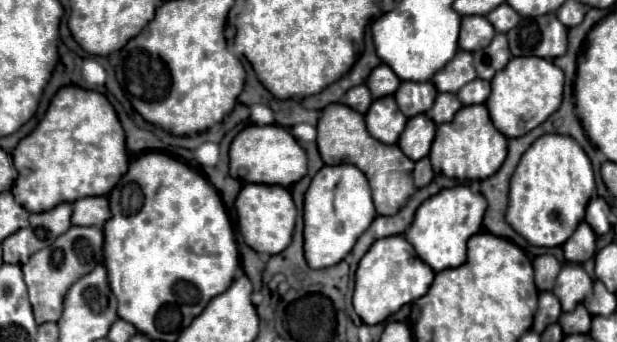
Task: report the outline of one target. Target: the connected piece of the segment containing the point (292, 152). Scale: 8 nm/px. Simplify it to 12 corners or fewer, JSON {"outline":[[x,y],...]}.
{"outline":[[247,126],[229,148],[243,184],[291,188],[307,174],[287,128]]}

